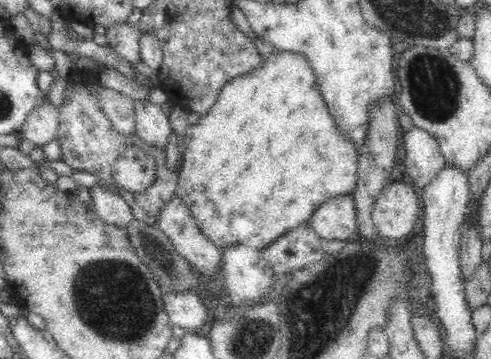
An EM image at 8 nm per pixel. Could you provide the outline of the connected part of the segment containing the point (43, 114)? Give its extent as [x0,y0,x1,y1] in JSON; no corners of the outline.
[20,98,60,146]

